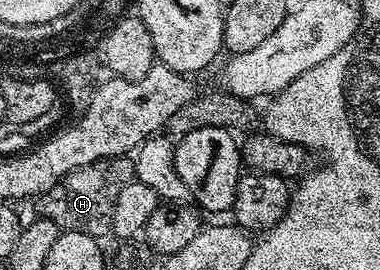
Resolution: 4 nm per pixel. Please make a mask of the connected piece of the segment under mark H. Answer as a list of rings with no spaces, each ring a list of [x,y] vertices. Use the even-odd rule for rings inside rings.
[[[128,157],[99,159],[85,167],[74,169],[64,175],[50,189],[46,189],[35,200],[35,214],[42,219],[54,221],[61,231],[85,231],[87,235],[100,237],[109,230],[112,222],[114,201],[127,183],[133,182],[134,163]]]

